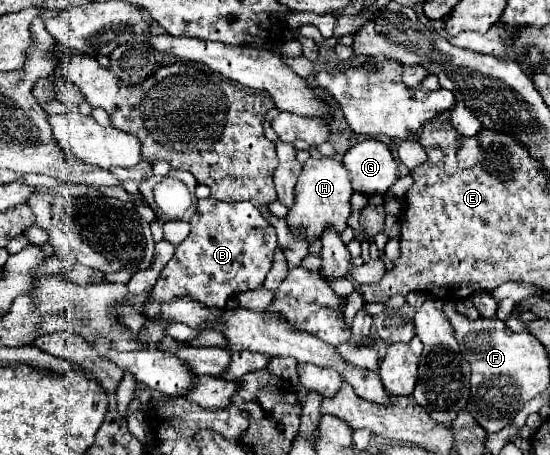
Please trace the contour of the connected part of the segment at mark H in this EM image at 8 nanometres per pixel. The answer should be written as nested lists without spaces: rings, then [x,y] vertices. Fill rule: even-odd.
[[[308,159],[300,171],[298,183],[296,183],[296,203],[286,215],[288,225],[292,229],[304,229],[306,231],[306,241],[320,239],[322,231],[326,225],[334,225],[338,233],[346,229],[346,221],[350,217],[350,195],[354,193],[350,185],[350,175],[348,169],[336,161],[336,159]]]

